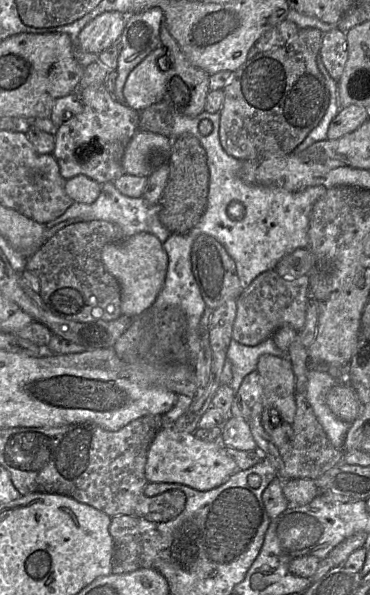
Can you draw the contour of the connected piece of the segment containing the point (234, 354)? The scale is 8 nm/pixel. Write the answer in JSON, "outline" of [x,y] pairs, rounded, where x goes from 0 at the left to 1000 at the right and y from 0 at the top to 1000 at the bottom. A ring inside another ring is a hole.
{"outline":[[[732,568],[692,582],[665,582],[624,571],[611,602],[624,613],[627,625],[627,637],[619,649],[635,662],[657,637],[692,624],[697,605],[711,597],[773,600],[773,592],[759,590]]]}

